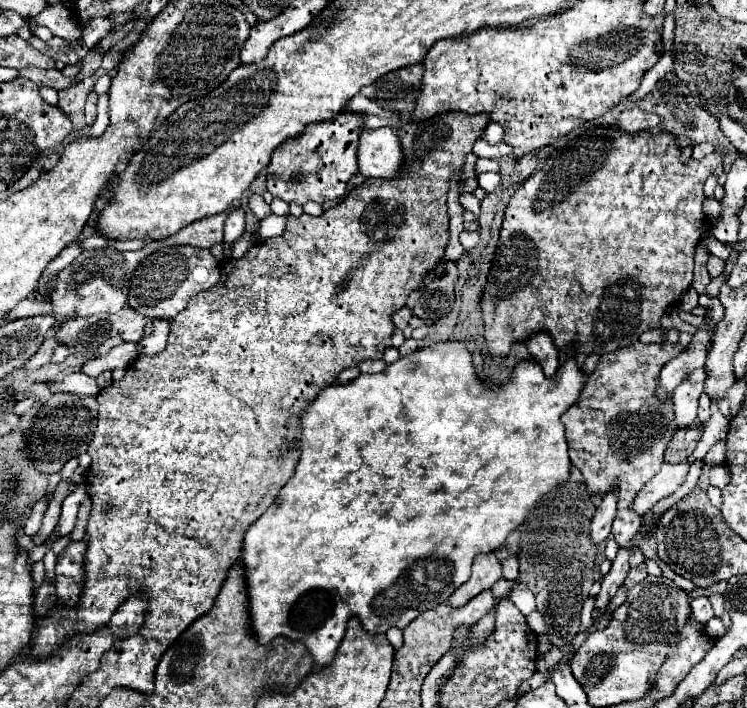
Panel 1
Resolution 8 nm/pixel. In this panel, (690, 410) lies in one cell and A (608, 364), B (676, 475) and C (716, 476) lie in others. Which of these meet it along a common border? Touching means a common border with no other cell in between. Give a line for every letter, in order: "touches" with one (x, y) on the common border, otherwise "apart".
A: touches (673, 411)
B: apart
C: apart

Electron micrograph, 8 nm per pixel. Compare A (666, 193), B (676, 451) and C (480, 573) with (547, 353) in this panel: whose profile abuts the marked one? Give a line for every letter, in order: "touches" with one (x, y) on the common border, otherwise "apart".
A: touches (548, 335)
B: apart
C: apart

